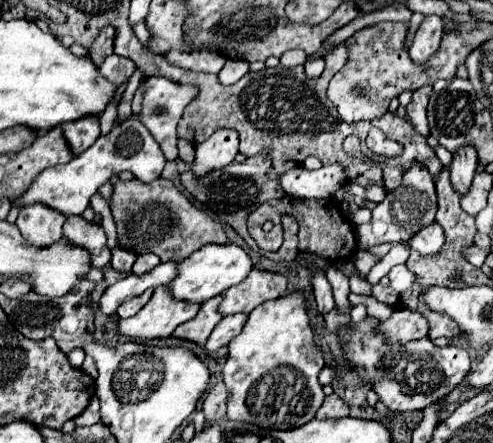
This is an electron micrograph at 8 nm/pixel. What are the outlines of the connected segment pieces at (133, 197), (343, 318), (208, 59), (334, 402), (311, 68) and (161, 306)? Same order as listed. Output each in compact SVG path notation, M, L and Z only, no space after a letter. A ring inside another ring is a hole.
M132 179L118 181L110 199L112 217L118 229L118 247L128 249L136 255L156 253L162 263L180 261L208 243L230 243L222 225L196 209L168 179L156 179L148 185Z
M332 309L330 313L326 313L326 327L328 331L336 333L336 329L340 329L342 325L347 325L351 321L351 316L349 314L342 314L338 309Z
M172 51L166 55L168 61L172 61L174 65L192 69L192 71L206 71L206 73L218 73L226 59L220 53L212 53L212 51L194 51L194 53L180 53L180 51Z
M332 393L324 399L322 407L316 413L316 419L340 419L348 415L350 415L350 407L336 393Z
M322 57L310 59L310 61L304 63L304 69L306 69L306 75L308 75L310 79L318 79L320 73L324 71L324 59L322 59Z
M166 287L154 289L150 301L128 319L118 321L118 333L130 339L166 339L174 329L196 317L200 305L176 301Z

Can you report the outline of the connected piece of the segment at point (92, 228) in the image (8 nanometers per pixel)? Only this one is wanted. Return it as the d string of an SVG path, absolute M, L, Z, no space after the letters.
M74 215L68 217L64 223L64 237L72 245L80 245L82 249L88 249L88 253L92 253L92 267L102 269L110 263L110 249L106 245L106 235L100 225L88 223L86 219Z

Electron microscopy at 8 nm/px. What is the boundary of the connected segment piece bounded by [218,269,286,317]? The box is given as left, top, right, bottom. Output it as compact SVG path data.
M252 269L252 273L248 273L248 277L240 285L234 285L222 295L218 311L222 313L222 317L234 313L250 313L258 305L278 299L284 291L286 291L284 275Z

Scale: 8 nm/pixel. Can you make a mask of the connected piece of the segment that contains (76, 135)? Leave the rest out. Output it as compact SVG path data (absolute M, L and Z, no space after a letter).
M84 117L80 121L72 121L72 123L64 123L62 127L64 139L70 147L70 151L74 155L84 153L90 145L94 145L94 141L100 137L100 123L98 117Z

